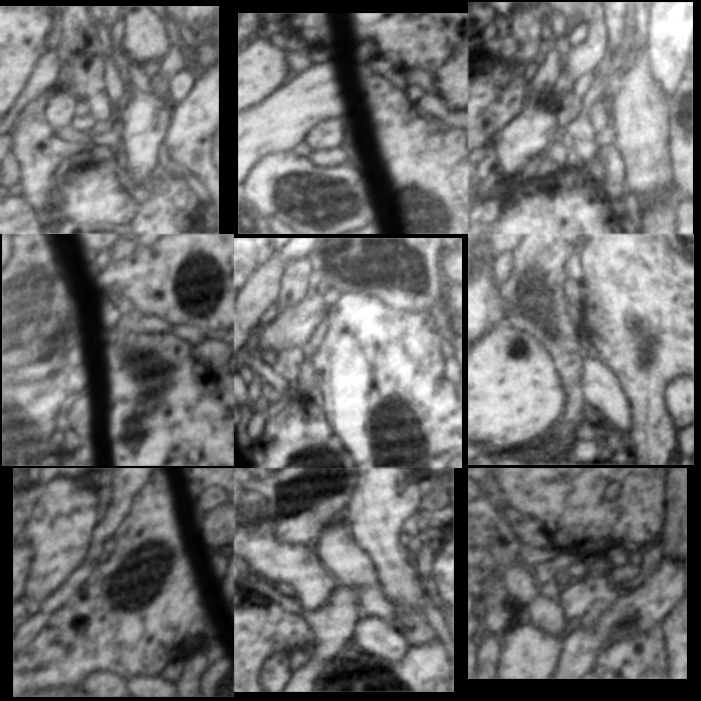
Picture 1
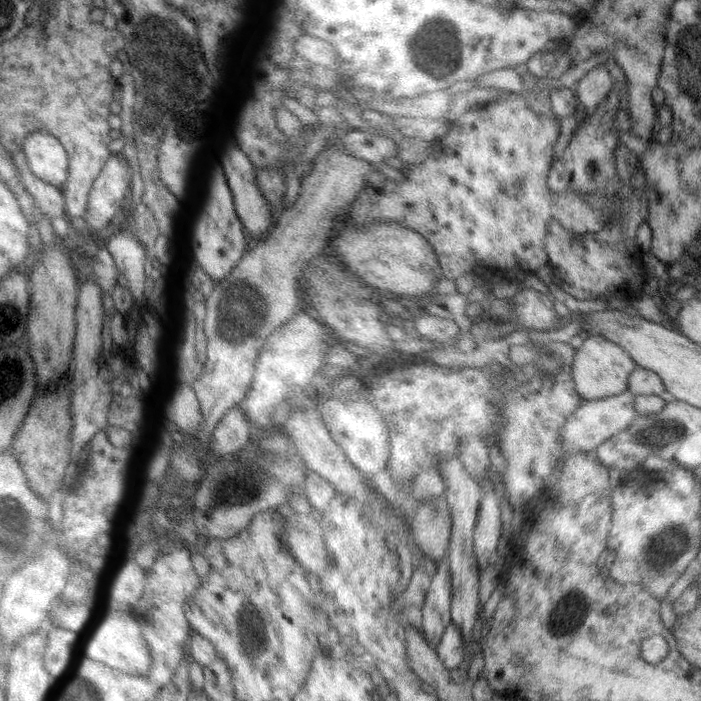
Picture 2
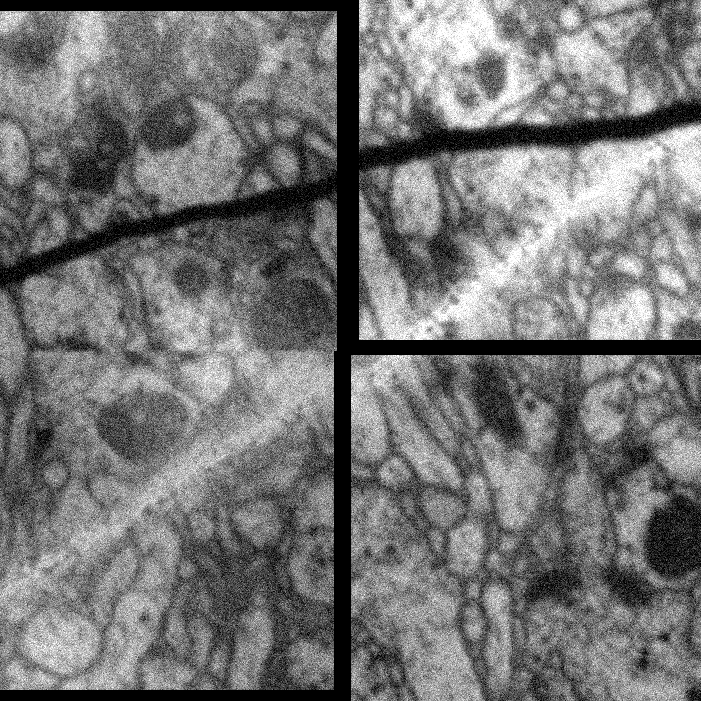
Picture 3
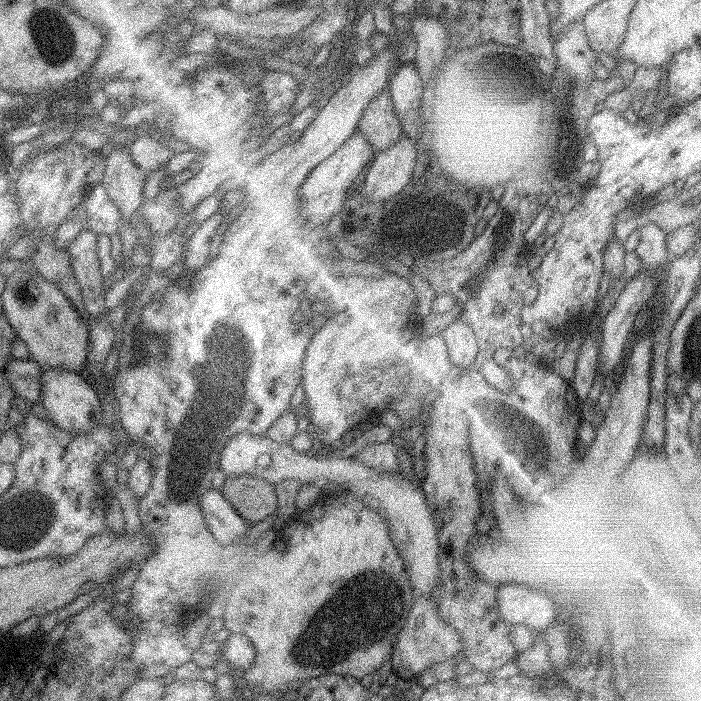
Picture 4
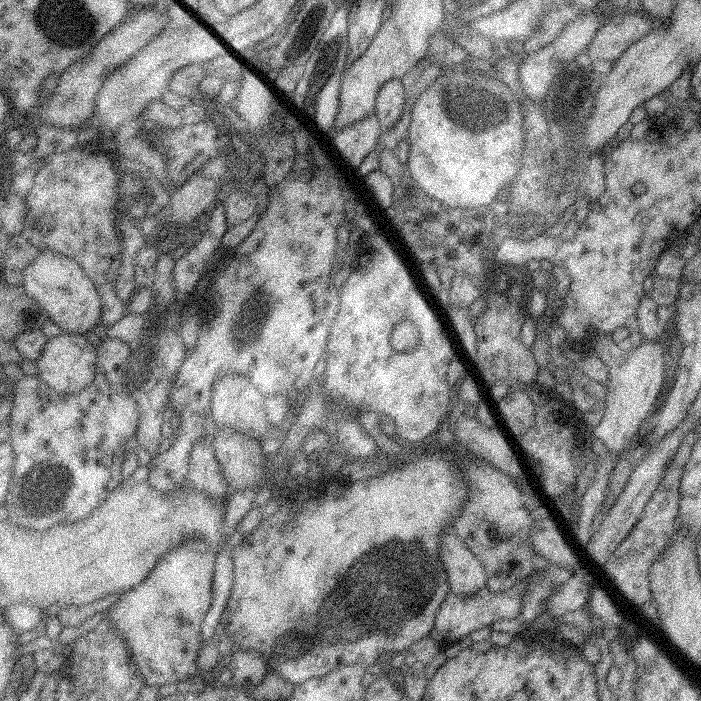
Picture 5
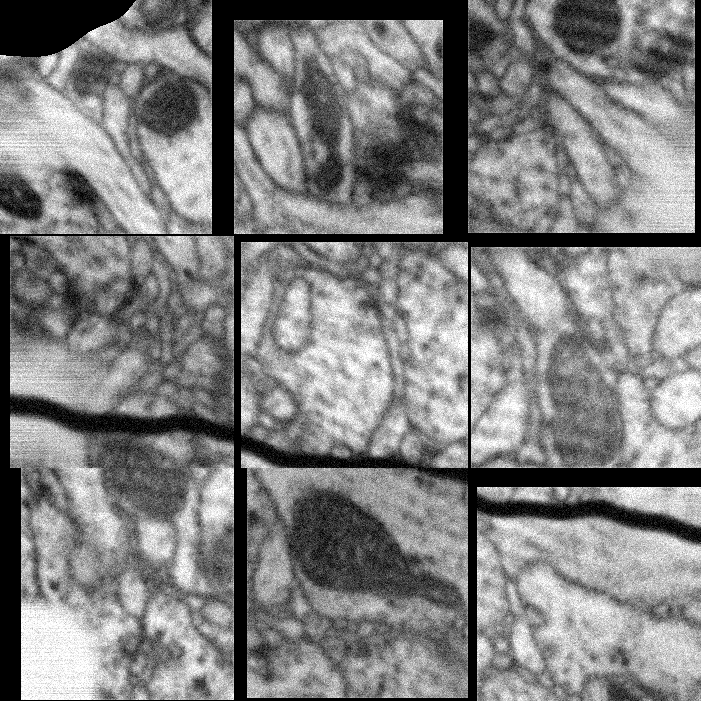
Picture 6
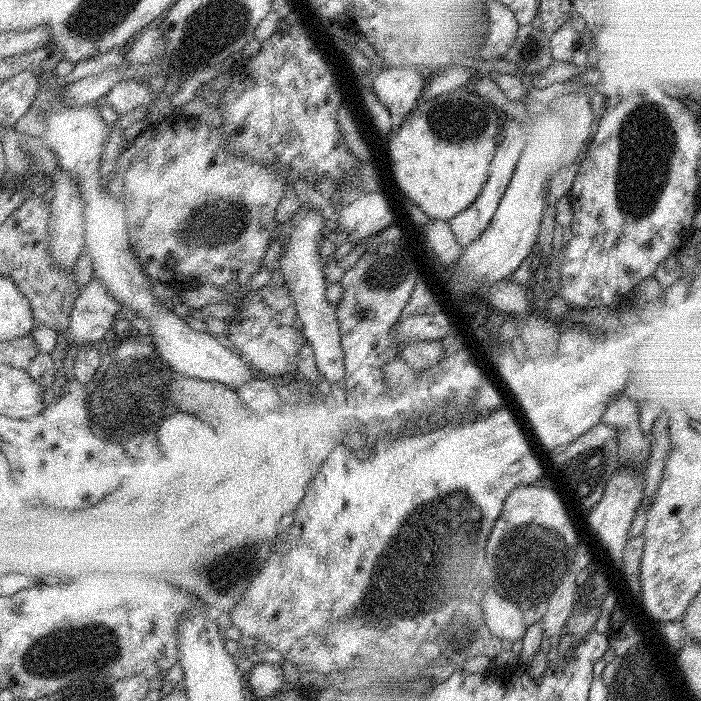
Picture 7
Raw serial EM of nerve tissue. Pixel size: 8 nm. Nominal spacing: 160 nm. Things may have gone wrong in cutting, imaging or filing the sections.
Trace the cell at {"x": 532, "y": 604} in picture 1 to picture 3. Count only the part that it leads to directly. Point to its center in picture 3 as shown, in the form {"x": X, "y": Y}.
{"x": 120, "y": 573}

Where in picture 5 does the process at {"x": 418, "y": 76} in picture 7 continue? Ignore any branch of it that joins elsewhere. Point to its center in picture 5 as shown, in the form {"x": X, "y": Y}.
{"x": 388, "y": 105}

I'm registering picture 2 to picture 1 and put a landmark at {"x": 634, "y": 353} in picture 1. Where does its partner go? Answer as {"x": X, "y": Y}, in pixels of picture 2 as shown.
{"x": 85, "y": 125}

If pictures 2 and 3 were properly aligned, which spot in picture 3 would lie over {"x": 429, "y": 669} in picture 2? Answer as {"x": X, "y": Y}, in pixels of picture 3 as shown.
{"x": 453, "y": 630}

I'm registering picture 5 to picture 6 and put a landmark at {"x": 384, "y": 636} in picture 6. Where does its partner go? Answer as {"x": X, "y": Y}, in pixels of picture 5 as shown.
{"x": 360, "y": 672}

